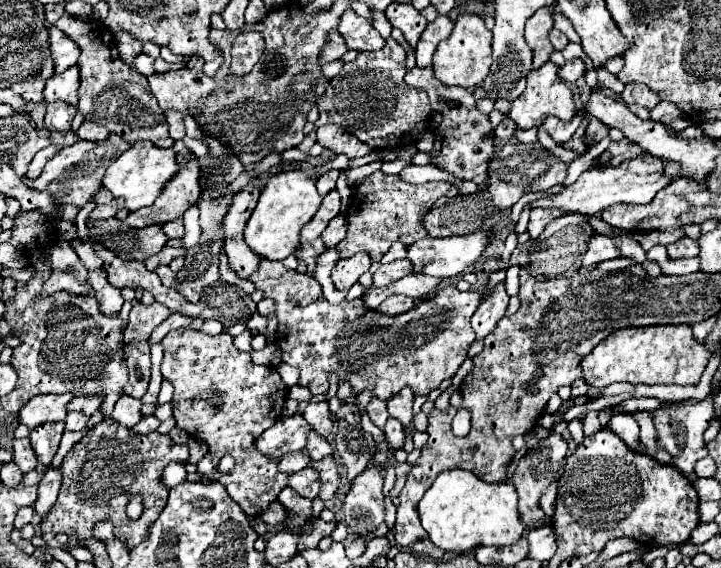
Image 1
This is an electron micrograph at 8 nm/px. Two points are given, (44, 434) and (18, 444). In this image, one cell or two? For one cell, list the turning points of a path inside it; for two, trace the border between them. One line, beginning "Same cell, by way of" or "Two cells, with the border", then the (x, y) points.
Two cells, with the border (30, 438), (33, 451), (36, 455), (35, 470)

